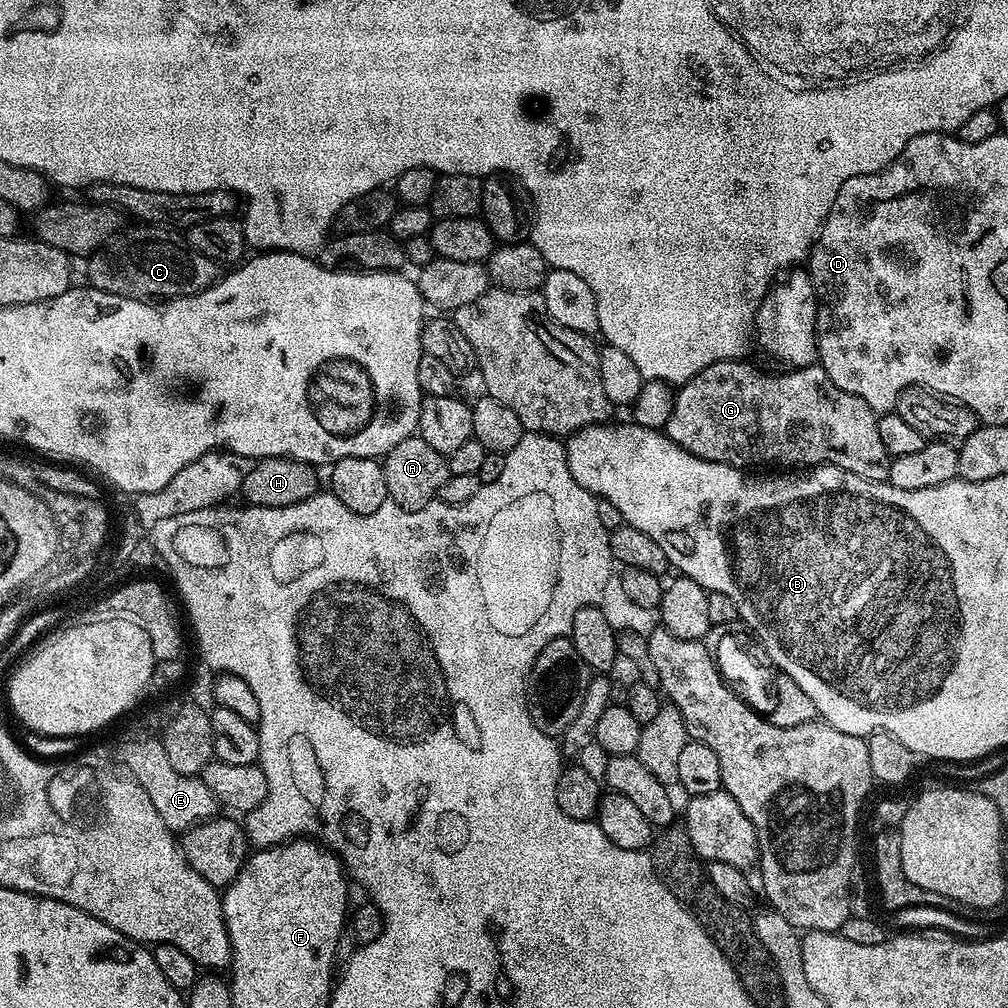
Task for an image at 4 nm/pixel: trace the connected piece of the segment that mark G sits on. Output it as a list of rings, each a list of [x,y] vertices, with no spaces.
[[[723,360],[722,362],[714,362],[714,366],[706,366],[706,370],[694,374],[694,378],[690,378],[685,384],[679,385],[675,389],[675,393],[674,410],[670,410],[670,418],[662,430],[664,435],[669,436],[678,446],[682,446],[682,450],[686,450],[698,458],[710,462],[733,464],[736,468],[745,470],[751,469],[751,464],[777,464],[777,469],[780,470],[796,470],[801,466],[818,464],[833,464],[840,468],[844,465],[844,454],[842,454],[844,436],[850,436],[850,430],[872,430],[872,423],[878,419],[877,413],[873,412],[870,406],[866,406],[866,402],[862,402],[862,398],[858,398],[854,394],[846,394],[846,390],[838,390],[838,386],[834,386],[834,382],[830,382],[826,370],[819,366],[797,368],[784,375],[768,375],[759,372],[750,362]]]

